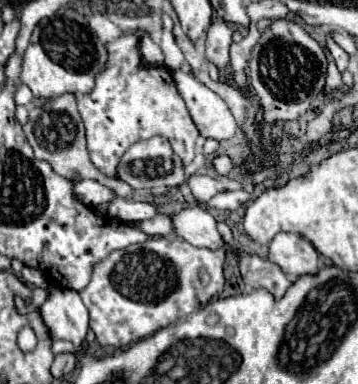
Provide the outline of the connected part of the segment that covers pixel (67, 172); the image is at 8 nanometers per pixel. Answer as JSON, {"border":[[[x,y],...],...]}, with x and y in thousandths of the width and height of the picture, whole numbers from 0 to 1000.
{"border":[[[173,245],[151,260],[134,260],[101,281],[84,286],[78,323],[67,323],[67,349],[95,385],[95,406],[106,417],[128,417],[145,427],[145,438],[190,464],[190,469],[274,469],[279,479],[313,490],[330,510],[352,516],[363,505],[363,484],[330,464],[296,464],[251,417],[251,396],[240,385],[240,333],[229,323],[229,307],[212,281],[212,250],[207,245]]]}

